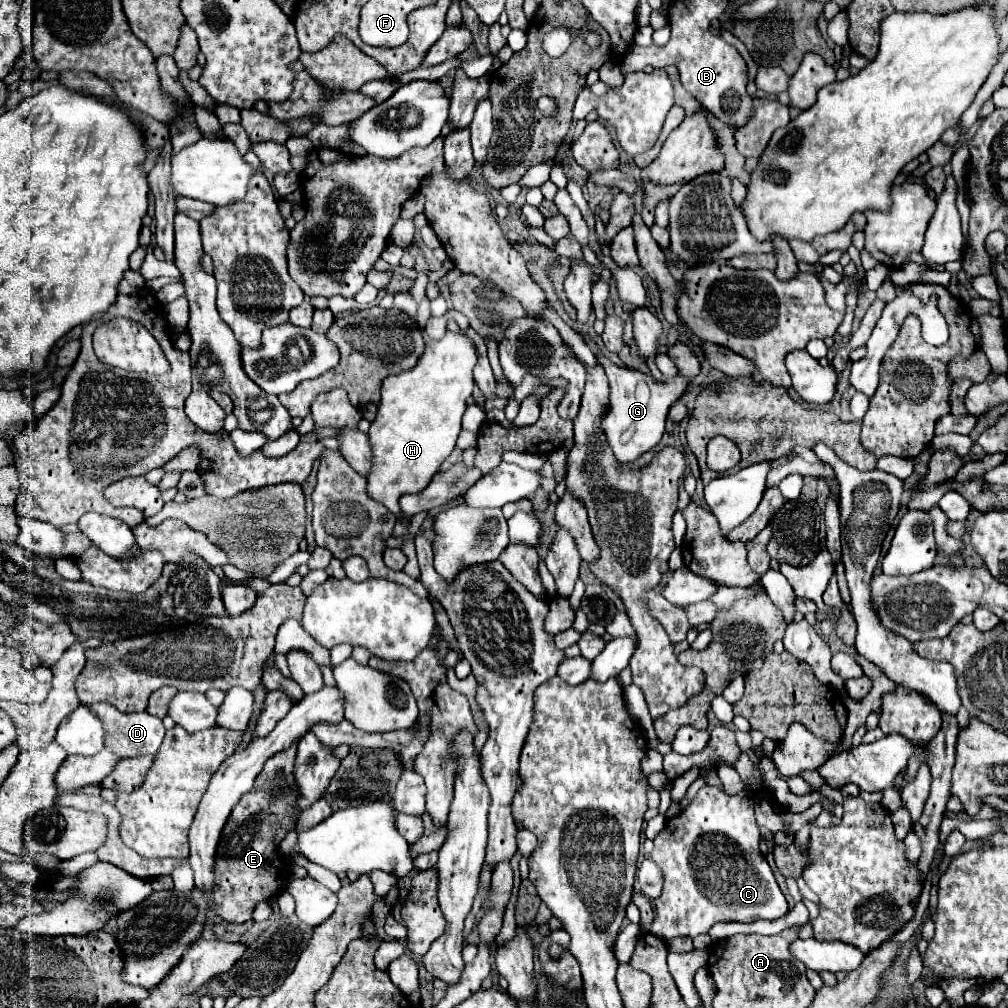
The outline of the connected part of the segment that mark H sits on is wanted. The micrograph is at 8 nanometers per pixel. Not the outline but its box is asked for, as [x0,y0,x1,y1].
[368,331,480,533]

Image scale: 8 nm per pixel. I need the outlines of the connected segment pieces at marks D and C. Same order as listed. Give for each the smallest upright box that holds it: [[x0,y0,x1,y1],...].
[[92,701,164,757],[650,787,788,941]]

